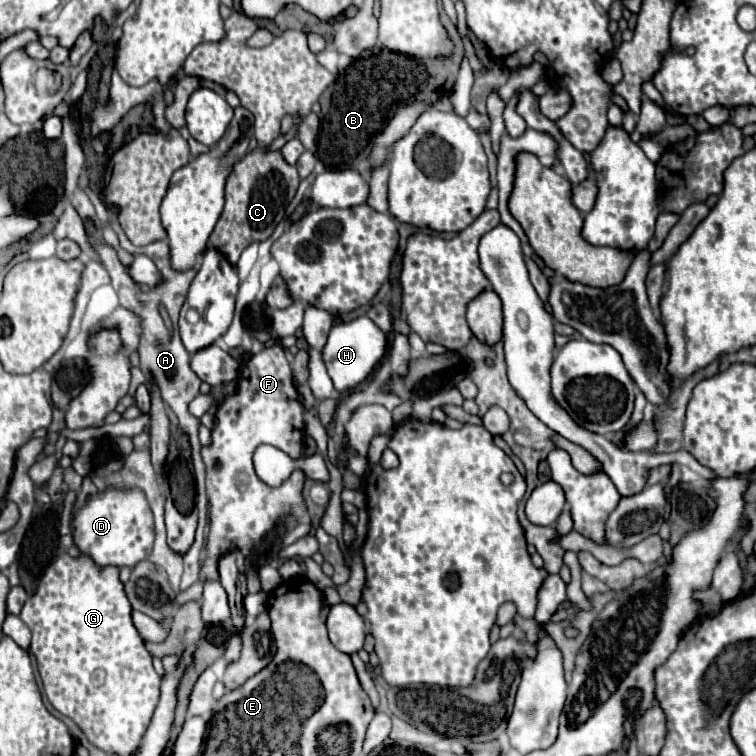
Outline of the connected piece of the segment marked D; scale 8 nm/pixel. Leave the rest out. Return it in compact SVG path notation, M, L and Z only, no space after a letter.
M108 489L92 497L70 521L72 539L80 553L90 555L98 565L128 565L134 567L138 561L146 559L154 541L154 521L146 495L140 489L118 491Z

